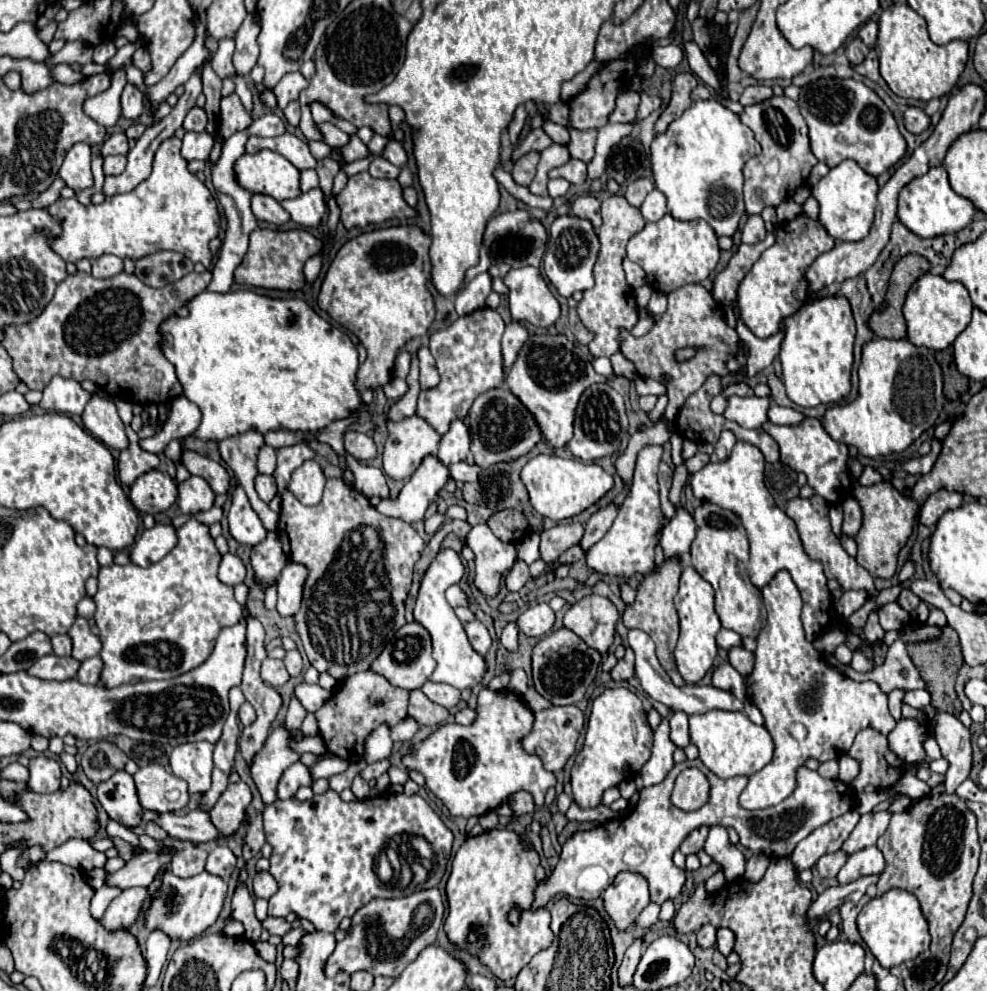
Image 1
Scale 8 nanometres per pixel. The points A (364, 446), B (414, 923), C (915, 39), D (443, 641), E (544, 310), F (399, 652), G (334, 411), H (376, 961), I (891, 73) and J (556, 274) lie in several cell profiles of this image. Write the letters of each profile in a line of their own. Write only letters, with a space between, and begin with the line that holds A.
A
B H
C I
D
E
F
G
J

